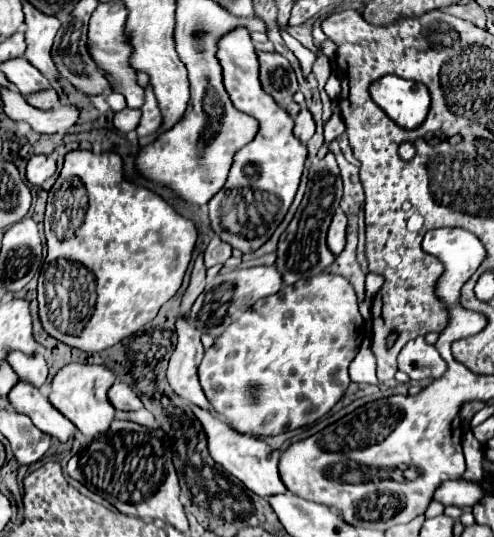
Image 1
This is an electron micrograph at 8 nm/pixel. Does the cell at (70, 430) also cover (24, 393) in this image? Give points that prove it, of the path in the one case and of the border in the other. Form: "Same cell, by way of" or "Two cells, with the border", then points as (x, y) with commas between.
Same cell, by way of (45, 413)

